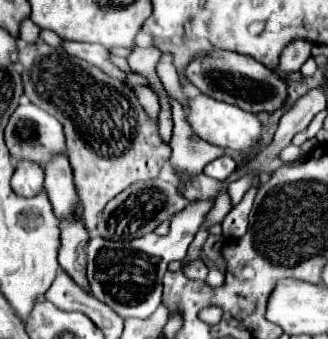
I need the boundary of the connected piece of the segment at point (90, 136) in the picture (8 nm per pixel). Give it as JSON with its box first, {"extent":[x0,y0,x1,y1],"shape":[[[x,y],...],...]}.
{"extent":[18,41,172,233],"shape":[[[44,41],[20,49],[18,63],[24,67],[24,95],[36,107],[54,115],[66,131],[68,159],[84,205],[86,229],[94,233],[94,223],[104,205],[132,183],[156,179],[172,149],[162,141],[158,123],[148,117],[134,91],[98,67],[66,55],[66,51],[50,47]]]}

